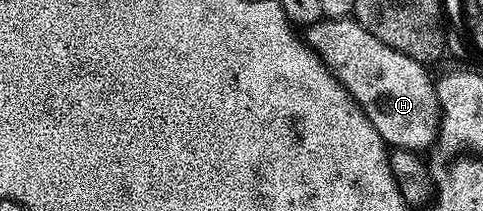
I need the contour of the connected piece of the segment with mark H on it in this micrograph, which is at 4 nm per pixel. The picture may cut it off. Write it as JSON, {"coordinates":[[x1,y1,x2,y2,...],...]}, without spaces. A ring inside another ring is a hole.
{"coordinates":[[331,17,317,21,315,25,307,25,304,29,304,40,313,49,326,65,334,78,350,93,350,98,364,111,364,115,376,127,387,146,396,149,413,149,426,151,434,144,438,135,438,90,435,78,430,78,430,73,423,62,412,59,392,47,388,43,380,43,372,31,368,31,359,21,350,17]]}

